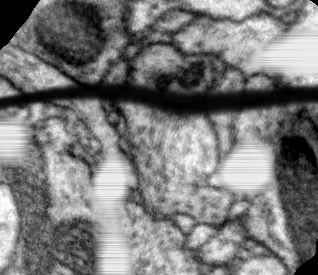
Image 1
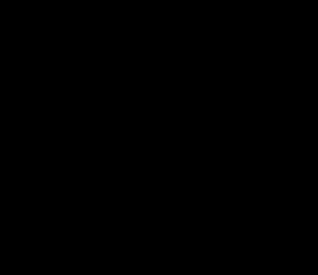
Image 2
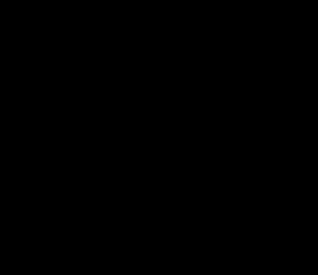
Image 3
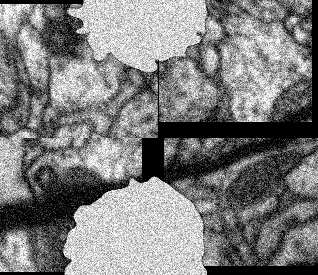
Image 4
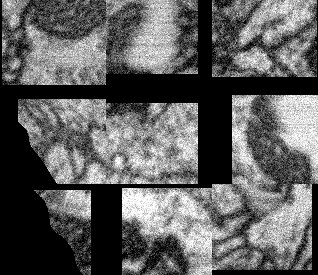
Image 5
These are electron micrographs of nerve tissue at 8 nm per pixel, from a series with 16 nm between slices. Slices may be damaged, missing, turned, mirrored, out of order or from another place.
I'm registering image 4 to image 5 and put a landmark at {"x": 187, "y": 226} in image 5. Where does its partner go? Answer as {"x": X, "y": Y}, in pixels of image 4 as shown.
{"x": 84, "y": 81}

